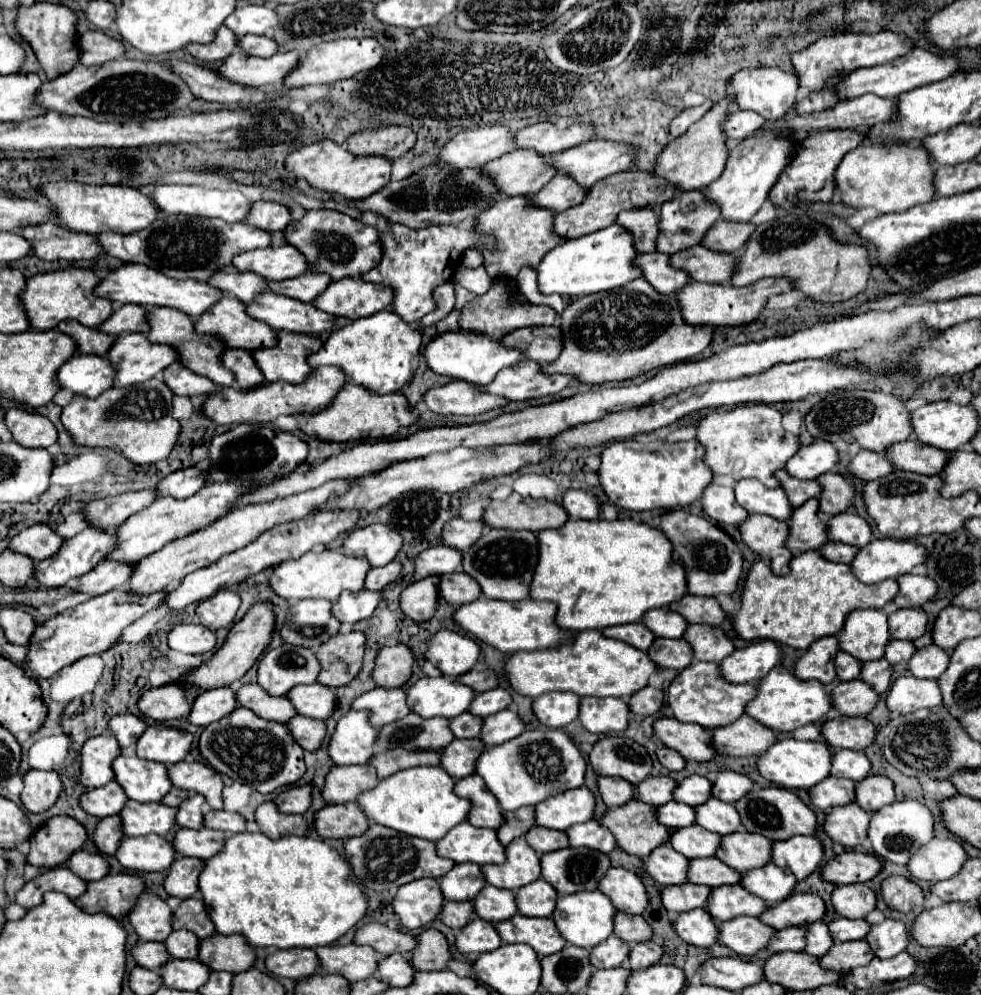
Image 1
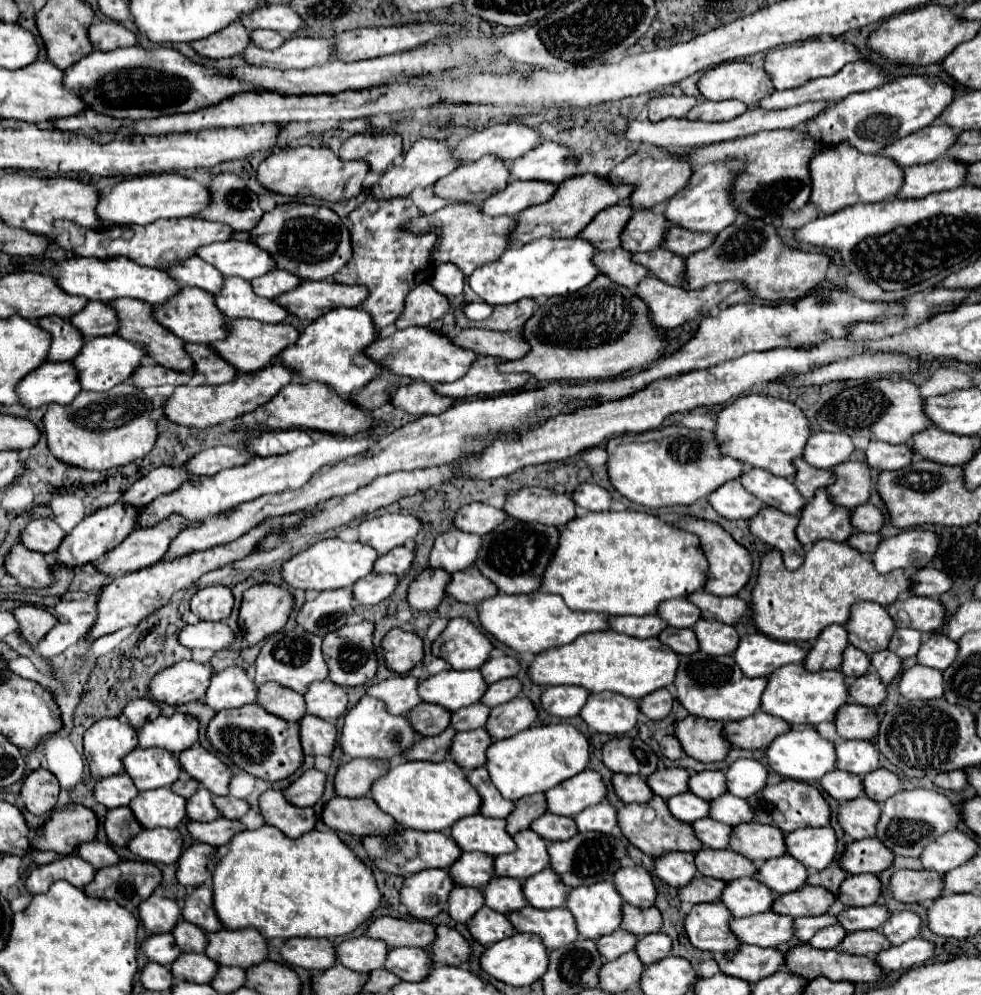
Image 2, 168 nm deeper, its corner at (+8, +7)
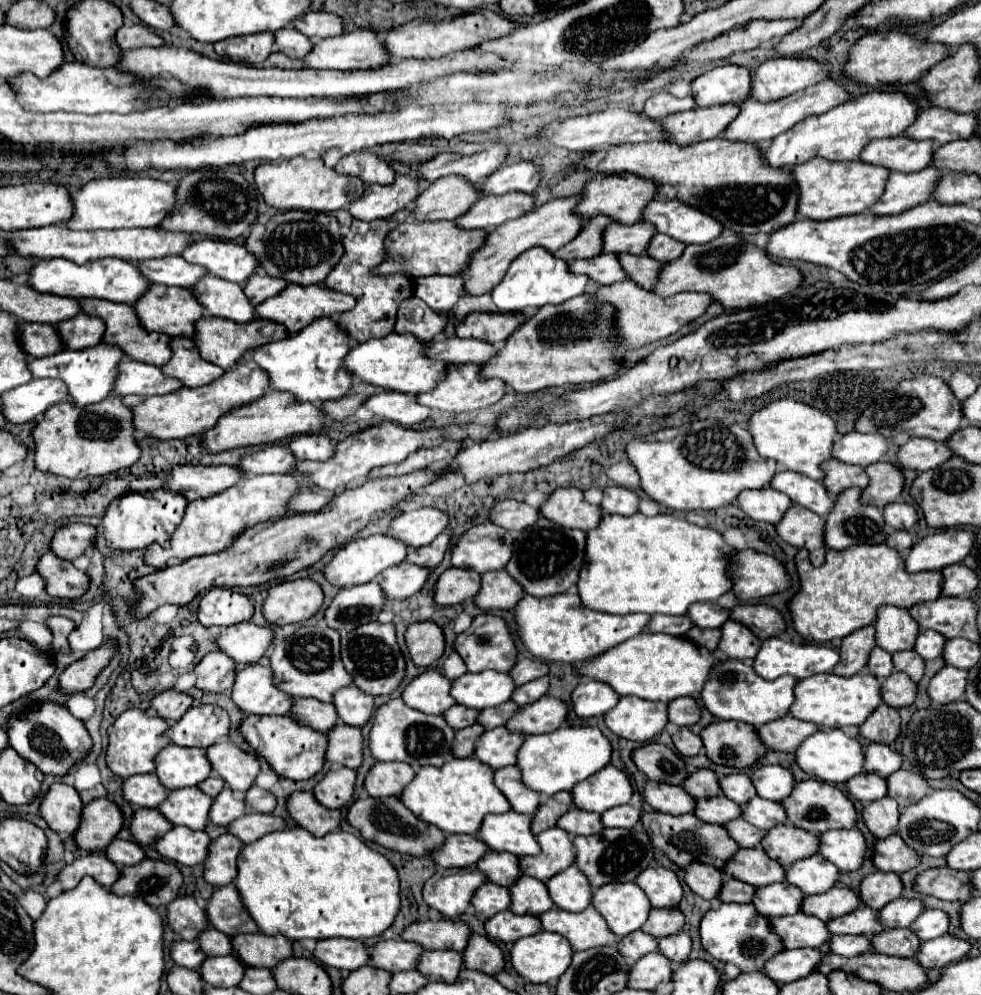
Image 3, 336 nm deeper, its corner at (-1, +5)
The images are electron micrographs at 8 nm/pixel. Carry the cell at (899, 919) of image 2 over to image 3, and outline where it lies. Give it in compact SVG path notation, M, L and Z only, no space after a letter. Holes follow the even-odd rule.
M925 909L923 915L911 925L911 929L917 933L921 941L945 935L947 927L949 927L949 915L941 909Z

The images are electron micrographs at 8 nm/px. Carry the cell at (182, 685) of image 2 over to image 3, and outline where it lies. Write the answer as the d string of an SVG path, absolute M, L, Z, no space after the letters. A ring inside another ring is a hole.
M217 651L207 653L197 665L197 687L205 693L223 693L233 689L237 675L237 663L227 655Z

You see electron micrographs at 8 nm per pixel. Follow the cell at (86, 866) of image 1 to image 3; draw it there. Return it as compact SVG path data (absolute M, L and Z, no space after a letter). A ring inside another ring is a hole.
M113 839L105 851L105 855L117 863L119 867L125 865L137 865L139 861L145 859L145 851L139 843L135 841L123 841L123 839Z

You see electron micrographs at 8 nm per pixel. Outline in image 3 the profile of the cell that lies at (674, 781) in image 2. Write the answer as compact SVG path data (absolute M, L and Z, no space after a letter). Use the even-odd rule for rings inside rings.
M697 769L695 773L691 773L687 777L687 781L683 783L687 793L701 799L701 797L713 797L721 793L719 787L719 779L711 769Z

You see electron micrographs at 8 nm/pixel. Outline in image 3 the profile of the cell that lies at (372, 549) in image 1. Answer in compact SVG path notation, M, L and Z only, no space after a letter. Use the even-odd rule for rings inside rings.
M421 507L397 515L391 521L391 535L411 547L429 545L449 525L449 515L435 507Z

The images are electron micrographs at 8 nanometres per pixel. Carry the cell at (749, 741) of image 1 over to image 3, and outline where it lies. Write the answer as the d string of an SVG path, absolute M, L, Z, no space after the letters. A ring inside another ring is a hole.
M793 715L781 717L777 721L771 721L763 727L757 729L761 741L775 751L785 751L785 753L795 753L797 747L811 737L813 733L819 731L819 727L815 723L805 723L795 719Z

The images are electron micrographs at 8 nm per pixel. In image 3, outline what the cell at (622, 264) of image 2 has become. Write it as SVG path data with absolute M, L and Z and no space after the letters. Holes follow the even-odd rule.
M601 253L591 259L571 261L569 269L573 269L573 273L587 275L591 281L595 281L599 285L611 285L611 283L627 279L627 273L621 269L617 255L613 255L613 253Z

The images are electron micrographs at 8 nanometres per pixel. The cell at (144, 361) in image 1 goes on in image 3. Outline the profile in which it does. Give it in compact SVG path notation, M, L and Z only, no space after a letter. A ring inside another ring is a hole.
M95 345L89 349L81 349L81 351L59 351L51 357L41 357L41 359L33 359L29 361L29 371L33 373L33 379L61 379L67 385L67 395L71 399L73 405L77 407L85 407L91 403L99 403L103 401L109 391L113 391L113 383L117 377L117 365L123 359L123 351L115 345Z

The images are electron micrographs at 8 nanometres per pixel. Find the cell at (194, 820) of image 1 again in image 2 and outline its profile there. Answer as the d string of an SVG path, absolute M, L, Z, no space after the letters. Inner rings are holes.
M198 787L196 795L192 795L192 799L186 801L186 817L190 821L212 821L218 815L220 813L212 803L212 793L204 787Z

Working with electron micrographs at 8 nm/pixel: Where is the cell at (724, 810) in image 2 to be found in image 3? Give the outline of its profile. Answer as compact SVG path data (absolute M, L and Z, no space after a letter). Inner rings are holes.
M753 797L743 807L743 819L747 819L755 827L761 827L767 831L779 823L785 823L785 809L779 803L767 801L763 797Z

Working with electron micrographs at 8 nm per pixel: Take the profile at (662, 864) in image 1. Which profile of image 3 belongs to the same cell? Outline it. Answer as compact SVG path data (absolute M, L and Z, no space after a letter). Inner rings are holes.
M691 863L689 869L685 871L685 883L699 897L713 901L713 899L719 897L719 891L721 891L721 885L723 885L723 875L715 867Z

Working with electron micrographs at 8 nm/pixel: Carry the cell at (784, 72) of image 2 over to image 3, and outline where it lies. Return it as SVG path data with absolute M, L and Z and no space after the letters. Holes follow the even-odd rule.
M777 57L759 65L751 77L751 91L747 99L753 101L779 101L795 91L801 91L827 77L827 63L815 59Z

